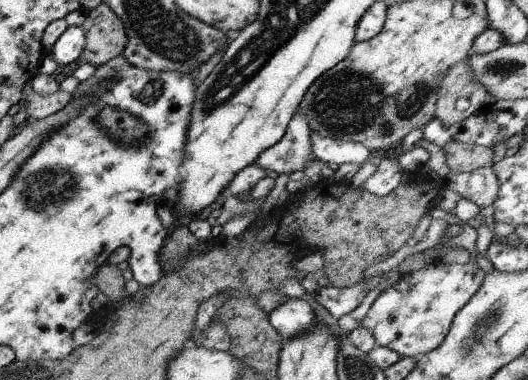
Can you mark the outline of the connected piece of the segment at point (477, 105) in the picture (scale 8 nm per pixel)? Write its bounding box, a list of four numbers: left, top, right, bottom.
[434,60,489,126]

